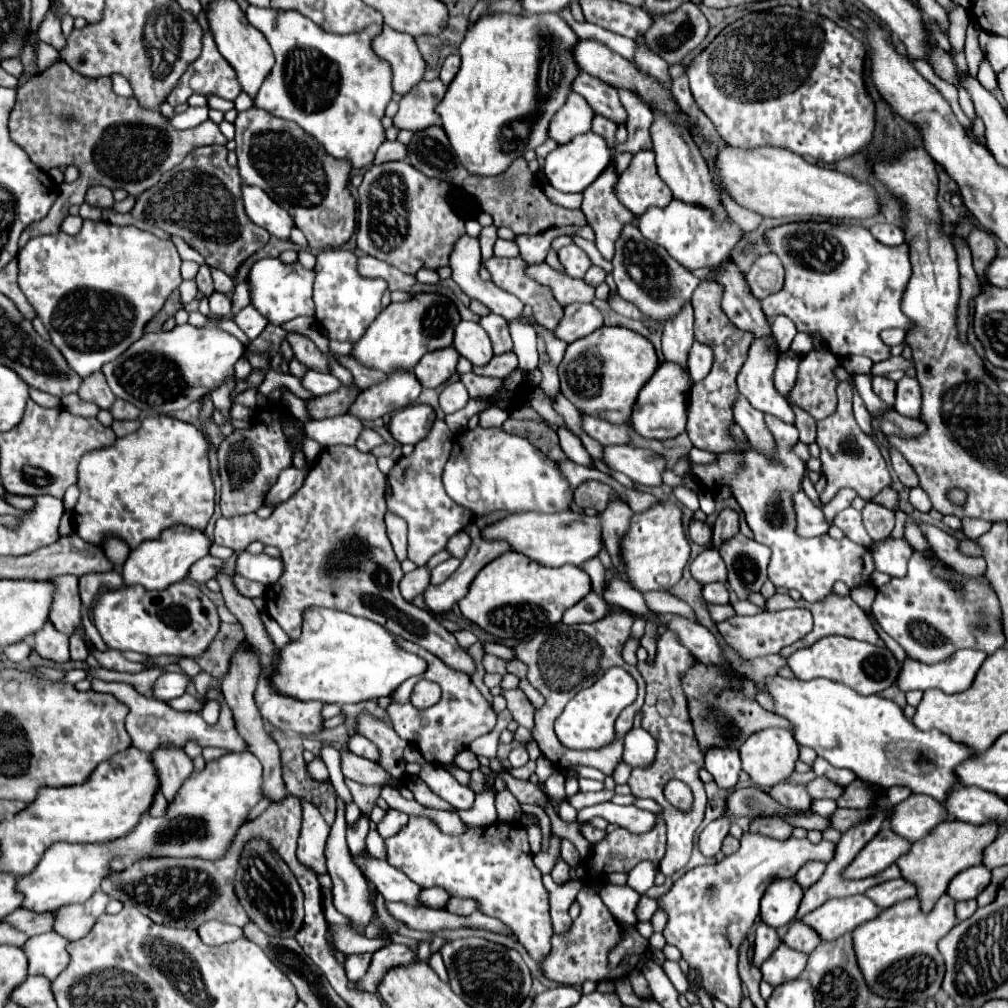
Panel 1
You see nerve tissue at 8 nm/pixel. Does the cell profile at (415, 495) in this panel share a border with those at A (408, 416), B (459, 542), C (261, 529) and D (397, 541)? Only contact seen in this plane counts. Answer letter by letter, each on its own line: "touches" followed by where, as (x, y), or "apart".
A: touches (427, 433)
B: touches (451, 536)
C: touches (386, 492)
D: touches (402, 520)

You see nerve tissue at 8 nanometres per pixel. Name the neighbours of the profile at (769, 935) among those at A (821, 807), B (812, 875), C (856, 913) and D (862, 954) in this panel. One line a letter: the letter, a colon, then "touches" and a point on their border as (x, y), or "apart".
A: apart
B: apart
C: apart
D: apart

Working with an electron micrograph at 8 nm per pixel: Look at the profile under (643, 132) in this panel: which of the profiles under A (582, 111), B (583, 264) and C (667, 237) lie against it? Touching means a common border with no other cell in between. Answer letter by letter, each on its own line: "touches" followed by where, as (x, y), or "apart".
A: apart
B: apart
C: apart

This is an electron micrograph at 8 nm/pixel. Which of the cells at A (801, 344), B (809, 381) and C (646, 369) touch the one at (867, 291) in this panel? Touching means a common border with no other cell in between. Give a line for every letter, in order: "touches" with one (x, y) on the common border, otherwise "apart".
A: touches (804, 332)
B: touches (833, 353)
C: apart

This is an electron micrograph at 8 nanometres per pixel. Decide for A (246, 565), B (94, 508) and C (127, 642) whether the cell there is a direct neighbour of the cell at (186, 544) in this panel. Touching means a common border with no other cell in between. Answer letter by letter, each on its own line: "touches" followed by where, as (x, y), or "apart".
A: apart
B: touches (166, 529)
C: touches (155, 589)

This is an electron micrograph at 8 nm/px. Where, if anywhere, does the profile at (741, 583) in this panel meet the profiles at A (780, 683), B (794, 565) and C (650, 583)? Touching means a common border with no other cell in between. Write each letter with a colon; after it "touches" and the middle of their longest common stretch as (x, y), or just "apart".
A: apart
B: touches (770, 554)
C: apart

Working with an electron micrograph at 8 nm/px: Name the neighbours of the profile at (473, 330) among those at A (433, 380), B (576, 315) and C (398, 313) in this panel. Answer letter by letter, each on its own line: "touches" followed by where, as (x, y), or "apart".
A: touches (456, 350)
B: apart
C: touches (454, 331)

